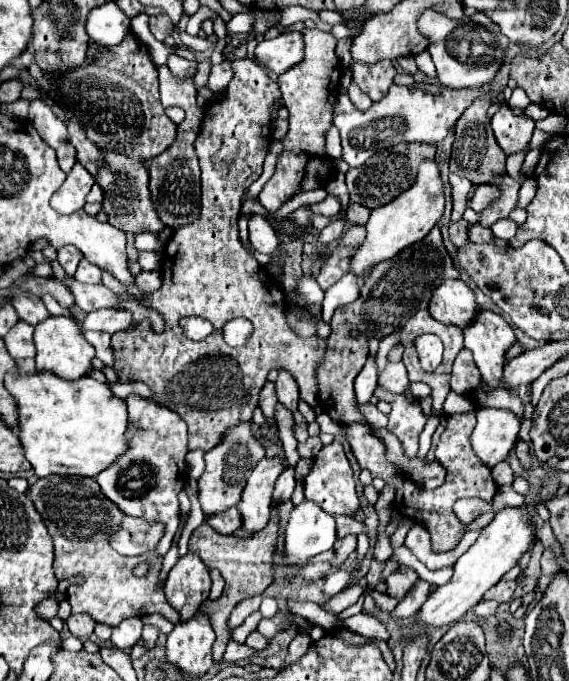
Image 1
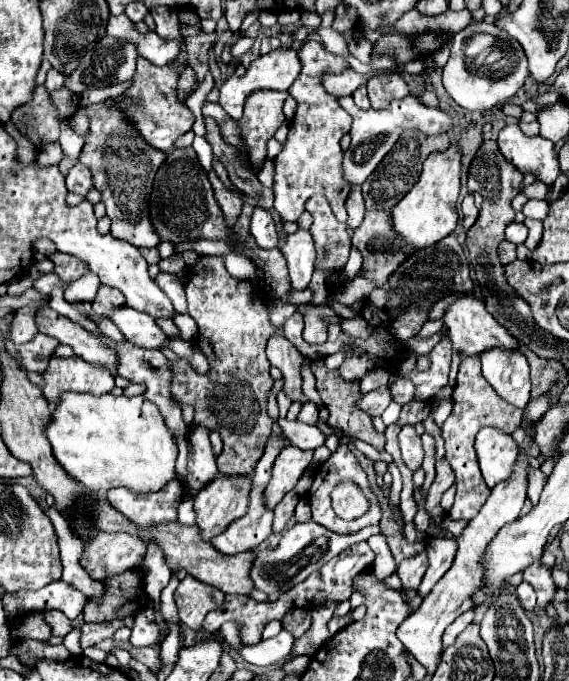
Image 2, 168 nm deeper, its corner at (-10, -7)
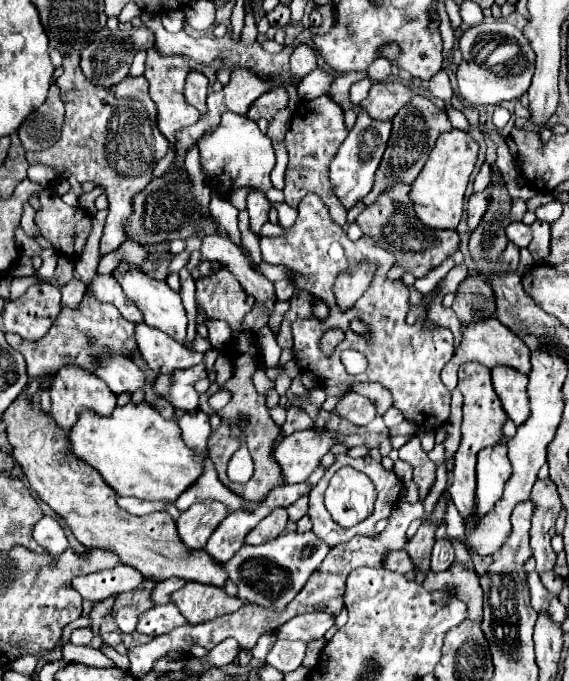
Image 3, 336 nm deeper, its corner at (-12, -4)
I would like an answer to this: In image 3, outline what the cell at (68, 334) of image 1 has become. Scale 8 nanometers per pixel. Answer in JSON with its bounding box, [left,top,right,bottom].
[50,366,116,432]

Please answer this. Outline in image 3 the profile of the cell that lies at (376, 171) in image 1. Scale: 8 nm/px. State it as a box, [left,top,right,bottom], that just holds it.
[362,92,452,206]

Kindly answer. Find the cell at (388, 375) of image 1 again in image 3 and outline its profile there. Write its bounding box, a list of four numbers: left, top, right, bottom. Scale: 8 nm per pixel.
[334,392,376,426]

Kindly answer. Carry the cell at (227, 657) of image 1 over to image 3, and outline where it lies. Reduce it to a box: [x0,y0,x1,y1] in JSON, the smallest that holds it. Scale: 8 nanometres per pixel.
[138,602,186,636]

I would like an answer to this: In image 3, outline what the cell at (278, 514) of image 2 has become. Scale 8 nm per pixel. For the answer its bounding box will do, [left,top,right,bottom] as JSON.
[244,508,288,546]

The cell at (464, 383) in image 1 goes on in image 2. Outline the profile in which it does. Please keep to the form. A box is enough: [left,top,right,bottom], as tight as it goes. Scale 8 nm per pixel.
[442,355,522,521]

